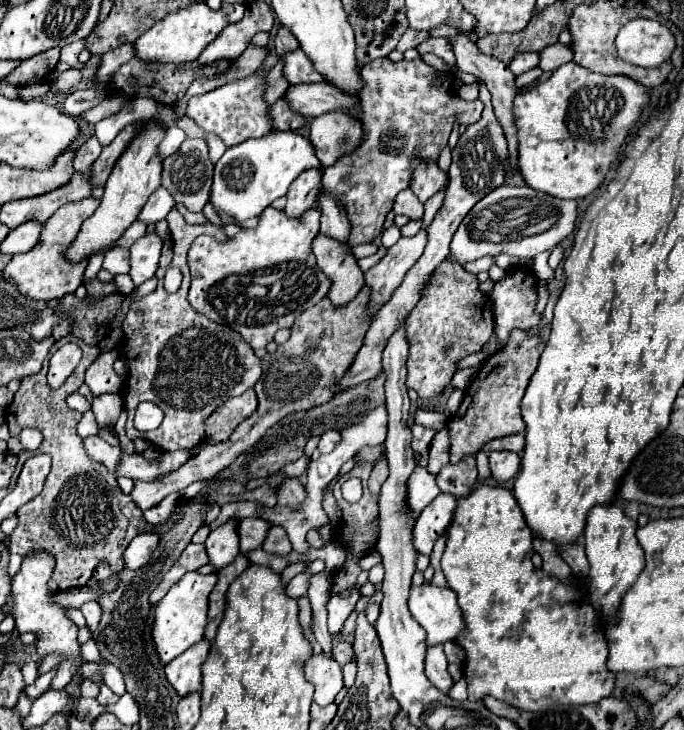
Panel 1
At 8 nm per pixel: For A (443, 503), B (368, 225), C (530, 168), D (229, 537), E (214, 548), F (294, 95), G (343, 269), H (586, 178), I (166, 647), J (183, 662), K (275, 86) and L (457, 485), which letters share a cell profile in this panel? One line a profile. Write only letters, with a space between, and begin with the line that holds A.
A
B
C H
D E
F
G
I
J
K
L

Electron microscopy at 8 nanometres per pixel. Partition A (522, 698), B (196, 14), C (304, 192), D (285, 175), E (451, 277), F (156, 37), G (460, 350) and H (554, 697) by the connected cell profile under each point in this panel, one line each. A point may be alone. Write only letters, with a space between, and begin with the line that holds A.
A H
B F
C
D
E G

